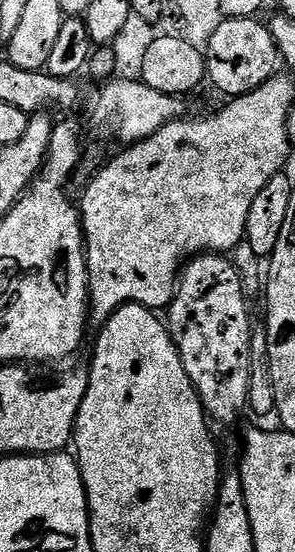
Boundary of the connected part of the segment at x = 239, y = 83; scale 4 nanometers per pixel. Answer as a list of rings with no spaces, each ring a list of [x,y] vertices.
[[[228,18],[222,19],[219,30],[215,30],[215,34],[211,34],[211,42],[207,46],[207,80],[211,85],[214,84],[219,91],[225,95],[225,98],[242,96],[251,90],[255,90],[259,86],[263,86],[263,82],[267,82],[278,71],[279,53],[277,44],[273,40],[273,36],[264,23],[260,24],[260,19],[250,18]]]

